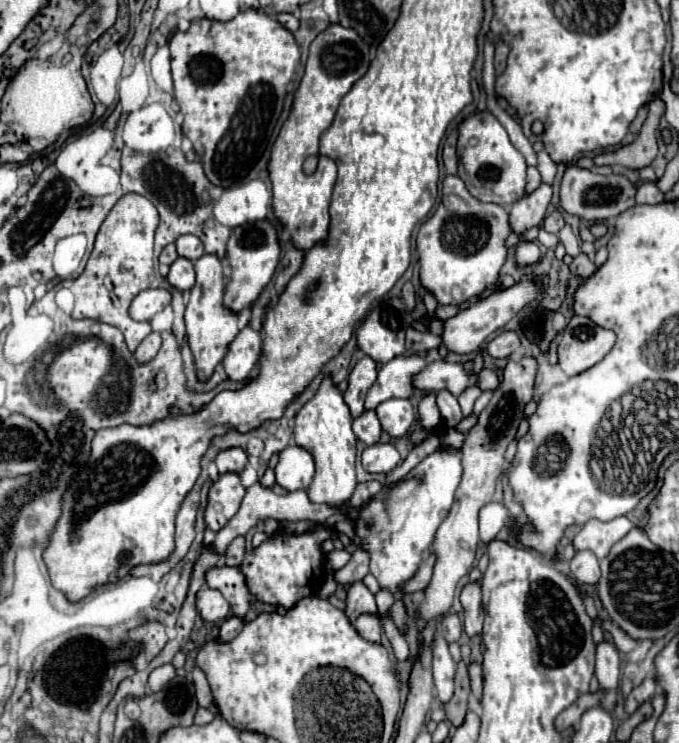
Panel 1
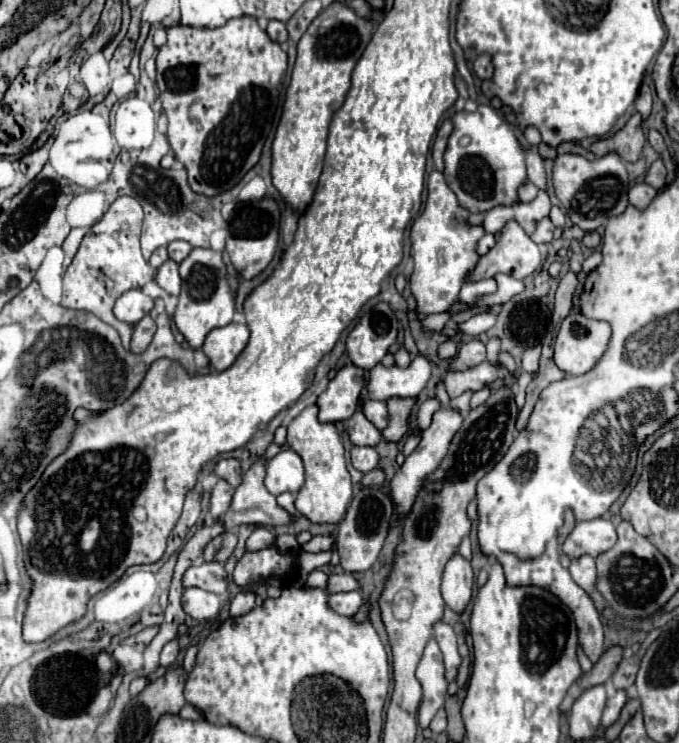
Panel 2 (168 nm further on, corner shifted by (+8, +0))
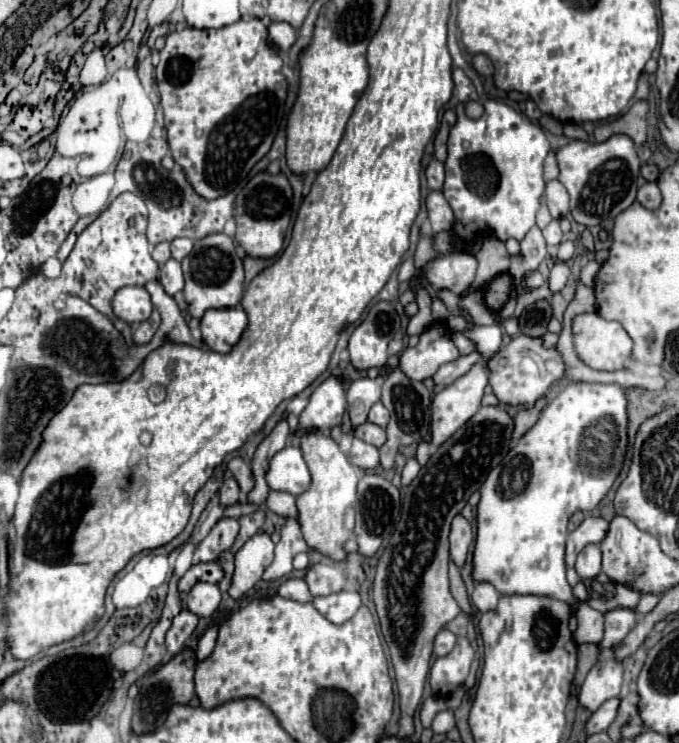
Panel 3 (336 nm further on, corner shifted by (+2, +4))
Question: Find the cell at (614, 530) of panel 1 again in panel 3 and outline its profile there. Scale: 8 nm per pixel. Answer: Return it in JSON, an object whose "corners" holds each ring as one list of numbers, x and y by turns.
{"corners":[[587,517,573,533,569,533,567,537,567,553,565,553,565,565,573,567,575,565,575,557,577,553,589,545,589,543,601,543,605,529,607,529,607,521,601,517]]}

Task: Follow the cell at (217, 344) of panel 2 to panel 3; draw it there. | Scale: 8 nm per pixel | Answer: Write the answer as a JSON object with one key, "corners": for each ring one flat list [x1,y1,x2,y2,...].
{"corners":[[241,307,207,309,201,317,201,335,209,349,229,353,247,327,247,315]]}

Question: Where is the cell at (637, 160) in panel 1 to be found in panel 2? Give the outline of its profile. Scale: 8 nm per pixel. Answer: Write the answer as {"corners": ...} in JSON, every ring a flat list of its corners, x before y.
{"corners":[[633,113,627,125,617,131,609,139,601,139,591,145,591,153,595,157,603,157,607,153,617,153,625,161,637,161,641,157,641,149,645,145,645,135,641,129,641,113]]}

